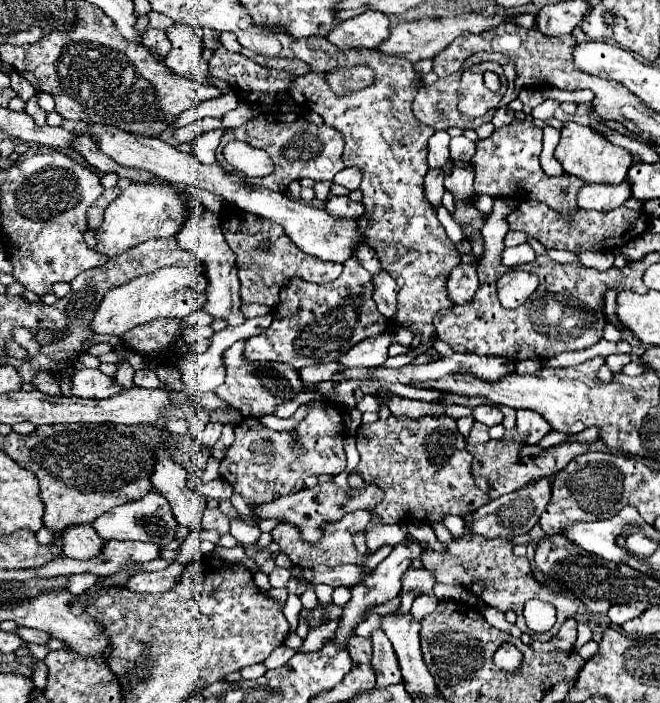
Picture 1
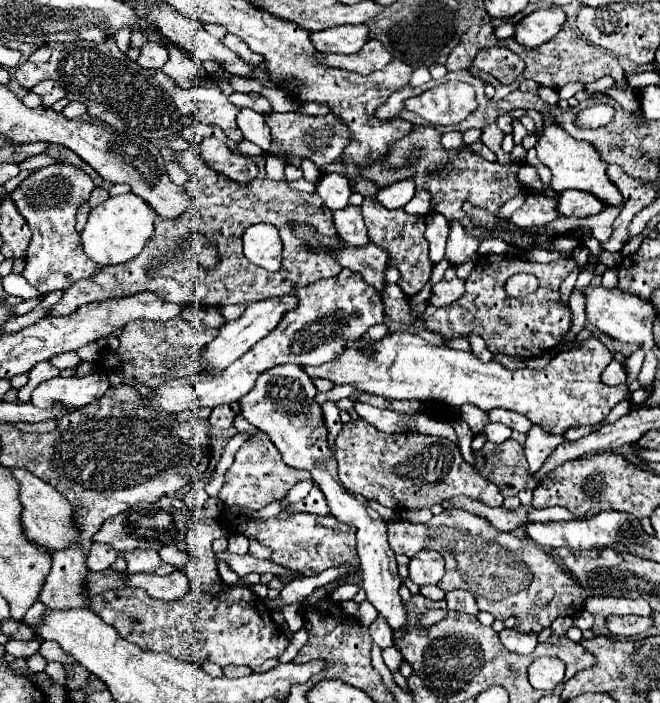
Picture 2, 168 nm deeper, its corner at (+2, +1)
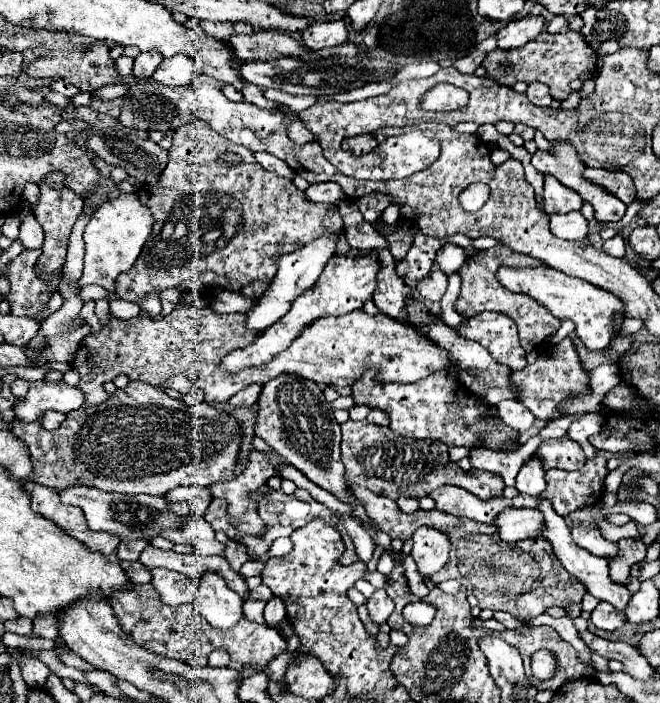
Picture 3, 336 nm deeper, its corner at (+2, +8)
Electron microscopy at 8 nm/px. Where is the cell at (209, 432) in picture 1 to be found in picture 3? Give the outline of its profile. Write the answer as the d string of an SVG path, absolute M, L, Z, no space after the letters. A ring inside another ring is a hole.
M251 383L251 385L243 387L239 393L235 393L235 395L233 395L233 397L229 399L229 405L239 405L239 407L253 405L253 403L257 403L261 389L263 389L263 385L261 385L261 383Z

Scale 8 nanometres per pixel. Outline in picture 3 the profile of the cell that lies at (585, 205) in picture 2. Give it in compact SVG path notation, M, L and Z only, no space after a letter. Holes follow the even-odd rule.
M545 175L541 197L543 197L541 209L543 209L545 215L557 215L557 213L563 215L563 213L569 213L569 211L579 211L581 205L583 205L583 199L575 191L561 185L551 175Z

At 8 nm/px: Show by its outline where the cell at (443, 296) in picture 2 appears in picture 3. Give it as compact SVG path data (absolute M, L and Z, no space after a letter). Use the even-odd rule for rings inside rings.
M433 269L427 277L417 281L417 291L427 301L441 301L447 289L447 275L439 269Z

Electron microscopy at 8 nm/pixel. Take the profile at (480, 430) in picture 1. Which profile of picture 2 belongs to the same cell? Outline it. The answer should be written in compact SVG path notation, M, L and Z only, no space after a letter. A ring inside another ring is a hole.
M467 404L467 406L461 408L461 418L471 426L471 430L475 434L483 432L483 428L489 424L487 414L483 410L479 410L479 408L471 408L471 404Z

